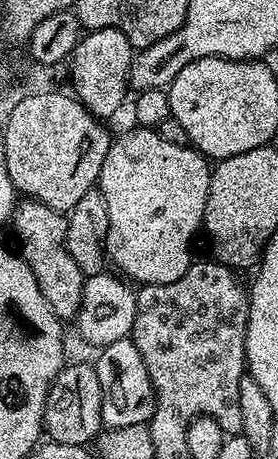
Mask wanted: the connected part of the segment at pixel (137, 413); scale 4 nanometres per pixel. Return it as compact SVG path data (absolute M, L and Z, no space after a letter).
M129 337L120 341L112 341L112 345L101 348L97 352L98 360L93 360L96 377L100 377L100 417L103 428L123 427L124 425L149 424L154 412L154 386L148 377L148 369L144 369L144 357L140 357L140 349Z

